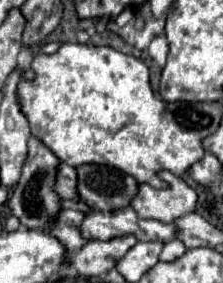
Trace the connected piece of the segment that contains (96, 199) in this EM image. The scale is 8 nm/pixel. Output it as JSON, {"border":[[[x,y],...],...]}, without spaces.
{"border":[[[79,165],[77,193],[93,209],[121,209],[135,195],[137,181],[113,167]]]}

